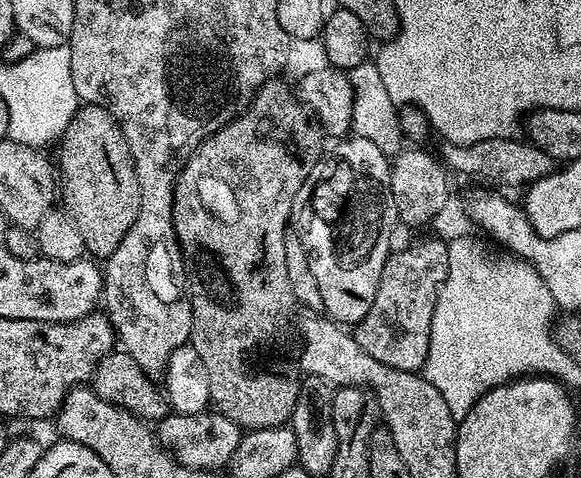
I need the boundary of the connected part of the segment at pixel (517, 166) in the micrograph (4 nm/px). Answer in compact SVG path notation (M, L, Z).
M488 138L487 141L475 142L471 146L455 146L444 142L440 158L446 168L477 182L478 186L487 189L506 189L505 187L528 186L536 180L549 176L556 170L556 160L543 153L538 147L517 138Z

